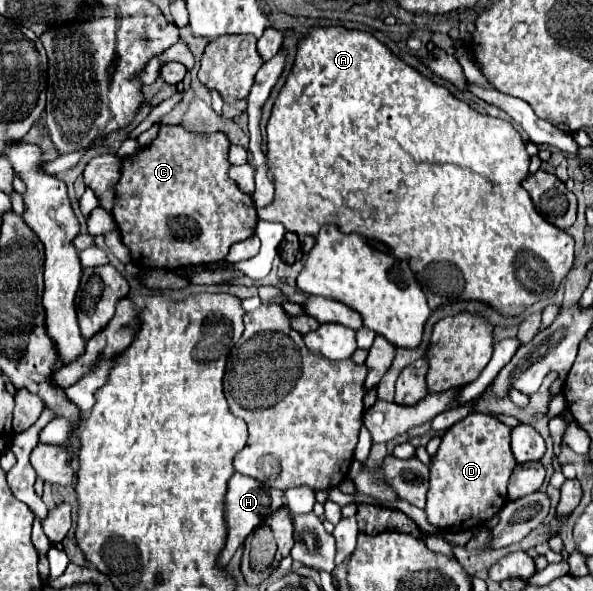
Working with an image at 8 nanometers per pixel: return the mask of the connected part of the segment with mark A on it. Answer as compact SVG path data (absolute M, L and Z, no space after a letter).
M340 26L314 28L310 36L304 38L298 46L294 66L288 74L284 88L280 90L280 96L274 102L266 132L268 132L266 156L270 170L274 174L276 194L272 204L258 210L258 218L280 222L286 226L286 230L296 234L316 236L316 232L324 224L334 224L344 234L362 234L366 238L376 238L384 242L386 246L392 248L394 256L408 260L412 272L424 286L432 310L454 300L476 300L488 304L490 308L498 310L504 316L518 316L528 306L536 304L542 294L556 292L560 282L566 278L566 274L574 264L574 238L564 230L556 228L554 224L550 224L546 218L542 218L536 212L528 192L522 188L522 180L528 178L530 156L526 154L526 144L522 136L512 128L512 124L492 116L482 116L468 104L456 100L444 86L438 86L428 78L424 78L422 74L418 74L414 68L396 58L382 42L378 42L368 32L346 30Z

